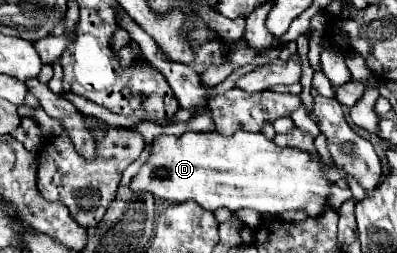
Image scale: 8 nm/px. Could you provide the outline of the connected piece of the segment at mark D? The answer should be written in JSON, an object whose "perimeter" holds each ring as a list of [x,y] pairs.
{"perimeter":[[[216,131],[180,137],[158,135],[150,147],[148,161],[130,181],[130,189],[136,193],[148,191],[170,203],[196,201],[208,211],[228,207],[280,215],[290,209],[304,209],[310,217],[318,217],[328,207],[328,179],[320,159],[310,159],[306,151],[294,147],[278,147],[262,133],[238,131],[232,137],[222,137]]]}

